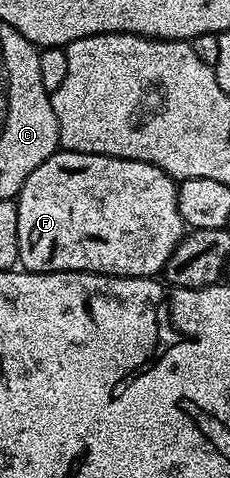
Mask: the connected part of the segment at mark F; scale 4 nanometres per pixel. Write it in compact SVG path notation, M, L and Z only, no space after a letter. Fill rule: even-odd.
M57 149L22 185L16 196L18 213L18 263L25 271L92 271L95 275L156 277L170 253L184 238L186 224L178 213L178 183L146 161L119 159Z

